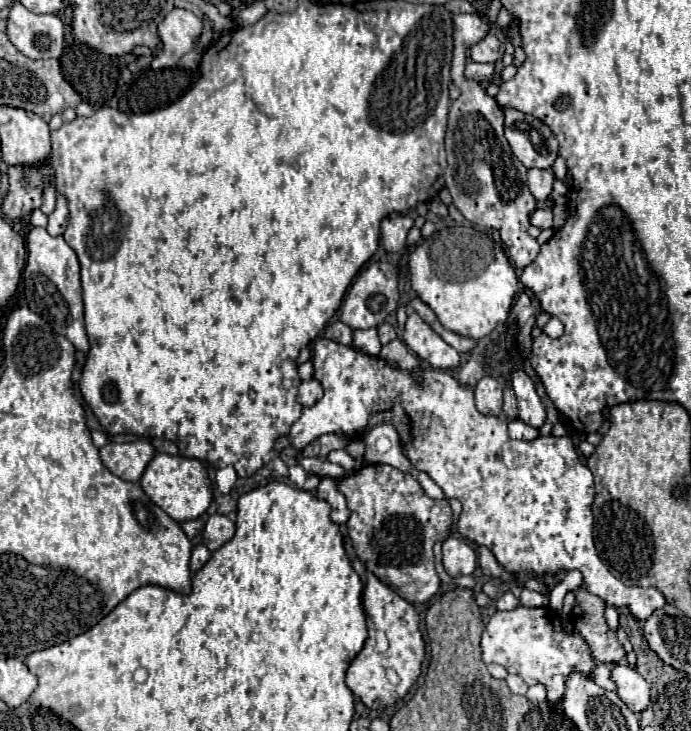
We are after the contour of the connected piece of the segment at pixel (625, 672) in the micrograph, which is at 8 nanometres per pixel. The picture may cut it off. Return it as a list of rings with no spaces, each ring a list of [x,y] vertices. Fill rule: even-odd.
[[[615,664],[611,668],[611,680],[617,684],[617,694],[631,712],[643,712],[647,708],[649,684],[641,678],[641,674],[635,668]]]

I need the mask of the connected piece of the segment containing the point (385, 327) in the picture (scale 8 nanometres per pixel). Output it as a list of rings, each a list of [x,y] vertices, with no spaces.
[[[387,322],[379,324],[379,326],[377,326],[377,330],[379,330],[381,344],[387,344],[387,342],[391,342],[391,340],[395,340],[395,338],[397,338],[397,332],[395,332],[395,328],[393,328],[391,324],[387,324]]]

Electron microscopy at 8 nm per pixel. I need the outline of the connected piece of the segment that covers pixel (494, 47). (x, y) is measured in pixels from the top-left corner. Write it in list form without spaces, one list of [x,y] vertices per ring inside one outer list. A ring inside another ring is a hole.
[[[487,34],[481,42],[477,42],[473,48],[469,48],[469,60],[473,62],[497,62],[501,58],[501,42],[495,34]]]

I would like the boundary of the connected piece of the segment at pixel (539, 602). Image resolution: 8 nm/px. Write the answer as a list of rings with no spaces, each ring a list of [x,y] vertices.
[[[523,588],[519,600],[521,600],[523,606],[549,606],[549,598],[547,598],[547,594],[541,594],[541,592],[537,592],[537,590],[529,590],[529,588]]]

